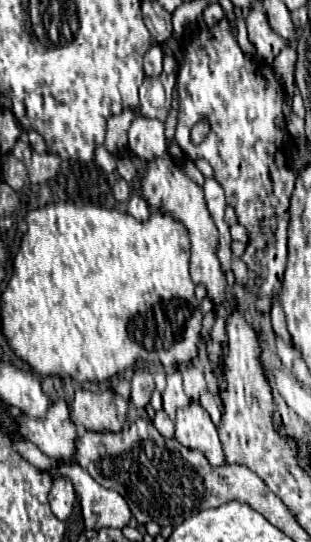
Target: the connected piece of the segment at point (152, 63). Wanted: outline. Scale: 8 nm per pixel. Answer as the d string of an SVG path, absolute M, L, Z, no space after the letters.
M152 45L150 51L144 55L144 75L158 77L160 73L162 73L162 49L158 45Z

